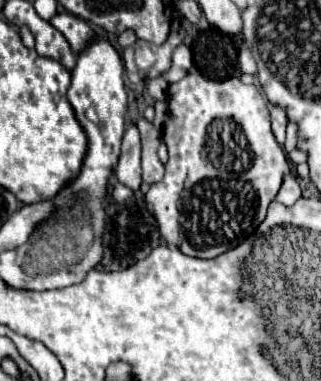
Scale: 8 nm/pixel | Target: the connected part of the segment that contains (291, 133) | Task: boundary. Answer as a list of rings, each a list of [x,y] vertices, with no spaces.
[[[290,121],[288,129],[286,129],[286,143],[284,143],[286,151],[292,151],[296,147],[296,137],[298,137],[298,125],[294,121]]]

